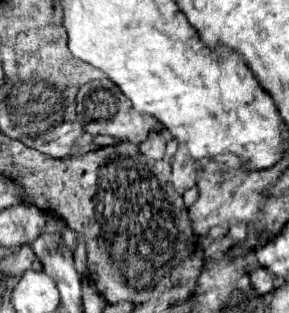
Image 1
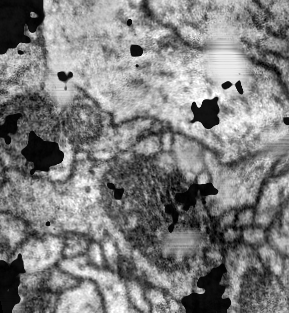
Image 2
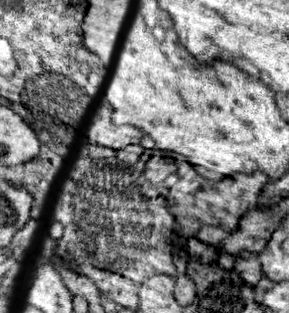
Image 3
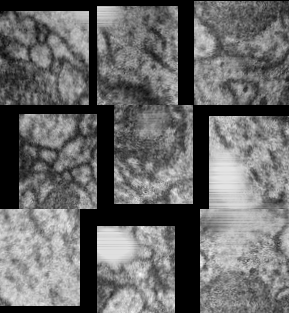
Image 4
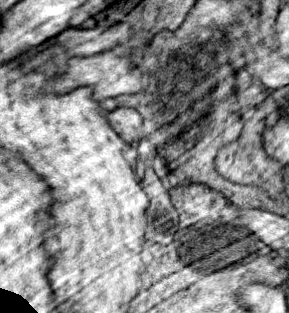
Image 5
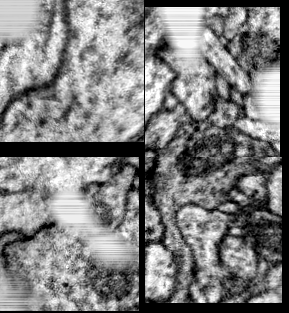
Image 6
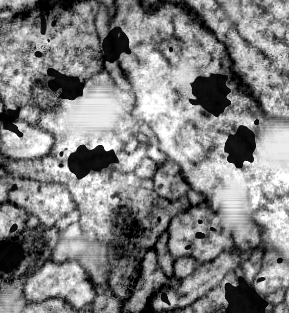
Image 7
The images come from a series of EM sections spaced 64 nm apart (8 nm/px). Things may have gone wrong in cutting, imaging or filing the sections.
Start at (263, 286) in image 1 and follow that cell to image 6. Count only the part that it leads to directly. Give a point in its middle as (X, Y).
(217, 23)

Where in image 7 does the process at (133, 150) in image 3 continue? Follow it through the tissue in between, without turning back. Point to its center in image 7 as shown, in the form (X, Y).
(147, 169)

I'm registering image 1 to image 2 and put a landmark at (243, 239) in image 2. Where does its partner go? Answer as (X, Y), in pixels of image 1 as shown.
(230, 257)

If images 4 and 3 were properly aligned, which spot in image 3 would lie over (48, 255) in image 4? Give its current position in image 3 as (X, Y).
(140, 46)

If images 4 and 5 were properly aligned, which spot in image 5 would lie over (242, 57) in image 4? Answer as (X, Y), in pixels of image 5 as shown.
(225, 203)

